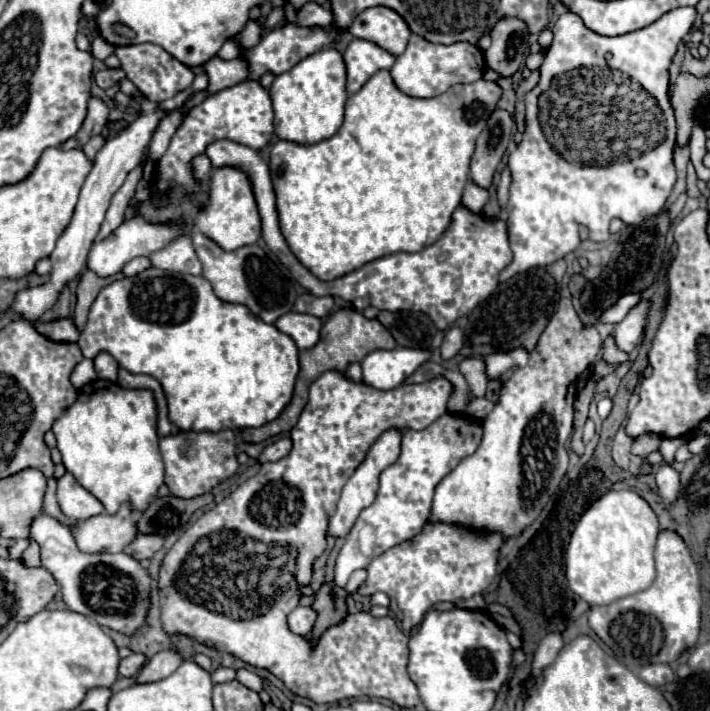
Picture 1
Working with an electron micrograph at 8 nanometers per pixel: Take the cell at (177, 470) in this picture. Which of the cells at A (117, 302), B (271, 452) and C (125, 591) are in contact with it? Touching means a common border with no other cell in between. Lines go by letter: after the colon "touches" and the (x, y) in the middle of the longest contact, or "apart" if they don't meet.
A: touches (205, 430)
B: apart
C: apart

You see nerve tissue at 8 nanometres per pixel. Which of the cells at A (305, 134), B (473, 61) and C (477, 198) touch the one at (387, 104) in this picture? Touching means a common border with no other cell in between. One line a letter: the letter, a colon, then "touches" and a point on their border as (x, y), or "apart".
A: touches (326, 138)
B: touches (432, 96)
C: touches (462, 192)

